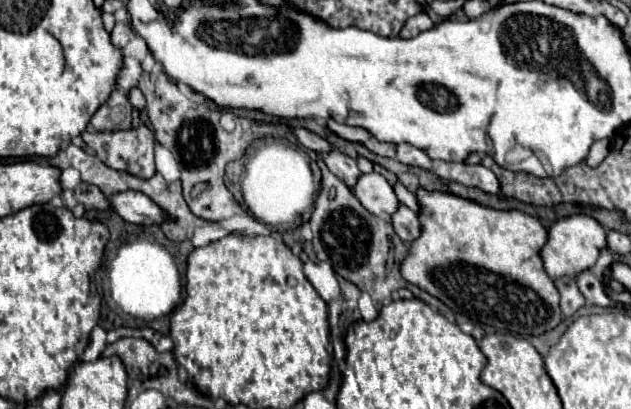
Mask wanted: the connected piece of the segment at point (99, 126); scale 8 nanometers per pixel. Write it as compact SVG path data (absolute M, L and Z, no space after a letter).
M114 89L106 103L98 107L98 111L92 115L90 125L96 131L122 131L128 129L132 123L132 105L128 97Z

